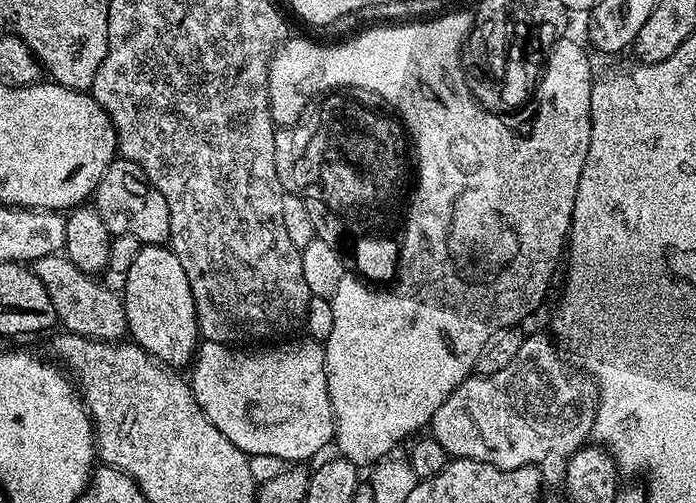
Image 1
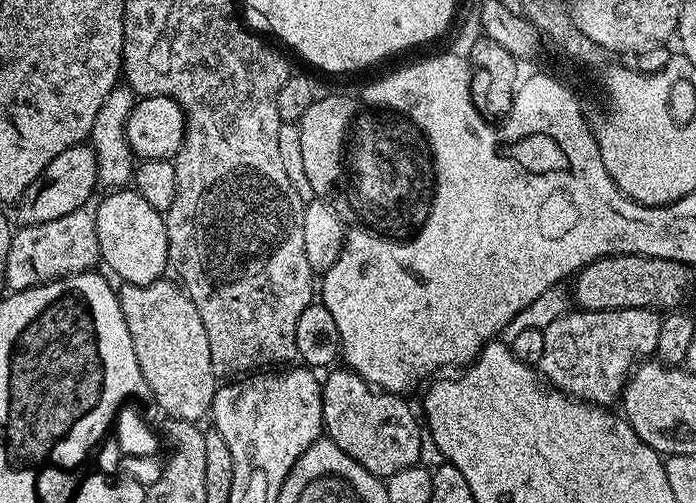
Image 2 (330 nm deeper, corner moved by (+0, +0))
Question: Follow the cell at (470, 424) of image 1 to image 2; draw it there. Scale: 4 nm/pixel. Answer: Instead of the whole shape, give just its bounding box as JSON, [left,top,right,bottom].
[538,308,661,406]

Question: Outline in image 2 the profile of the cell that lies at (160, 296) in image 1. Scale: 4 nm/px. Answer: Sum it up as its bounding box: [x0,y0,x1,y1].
[94,190,169,284]

